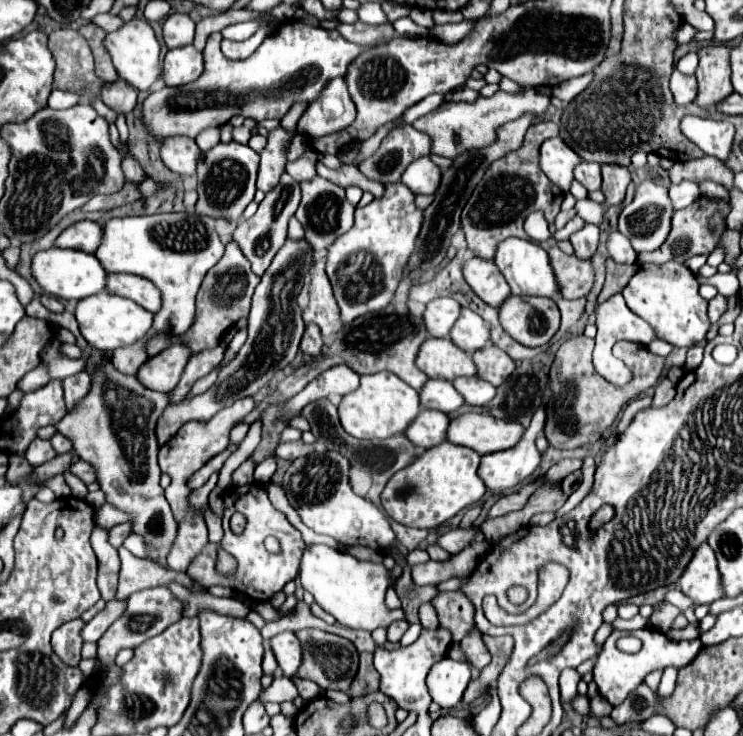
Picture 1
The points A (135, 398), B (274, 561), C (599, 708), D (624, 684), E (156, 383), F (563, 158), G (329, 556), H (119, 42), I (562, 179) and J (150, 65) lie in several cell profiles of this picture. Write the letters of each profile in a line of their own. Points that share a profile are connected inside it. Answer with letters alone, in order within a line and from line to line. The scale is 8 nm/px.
A
B
C
D
E
F I
G
H J

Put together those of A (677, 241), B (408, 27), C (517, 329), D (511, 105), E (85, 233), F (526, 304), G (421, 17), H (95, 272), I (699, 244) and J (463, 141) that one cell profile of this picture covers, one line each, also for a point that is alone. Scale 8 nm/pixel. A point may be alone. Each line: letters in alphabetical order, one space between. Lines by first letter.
A I
B
C F
D J
E
G
H

